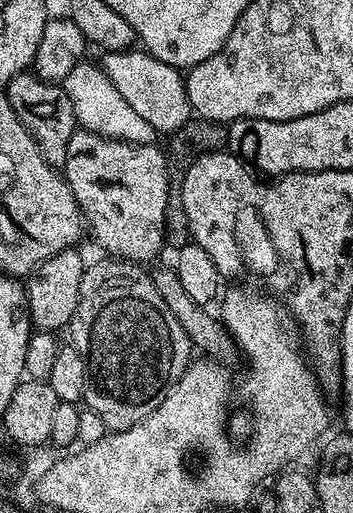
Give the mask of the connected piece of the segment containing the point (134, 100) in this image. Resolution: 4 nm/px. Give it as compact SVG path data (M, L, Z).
M137 47L114 53L106 52L102 57L105 58L100 58L101 69L111 79L111 83L115 83L115 89L123 95L123 99L131 103L131 108L143 119L147 119L147 123L151 123L154 134L172 135L191 119L182 70L163 63L158 57L152 57Z

